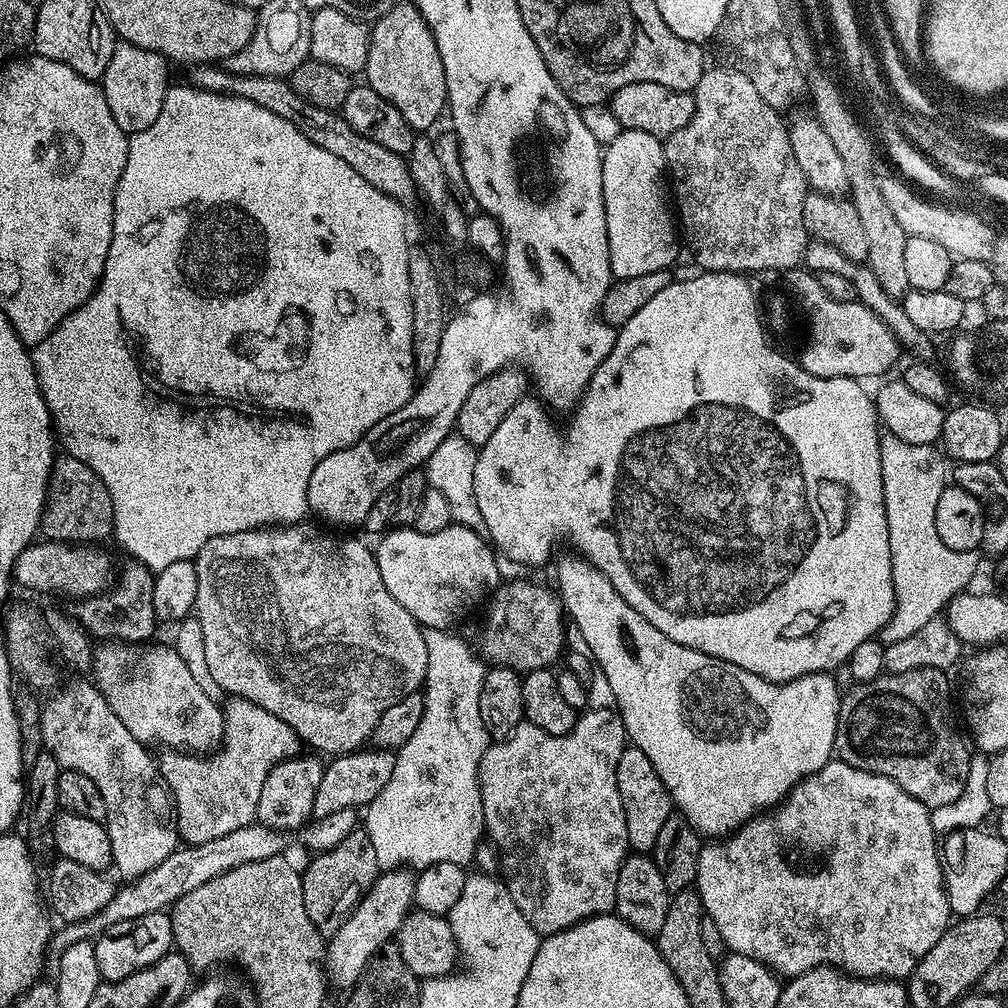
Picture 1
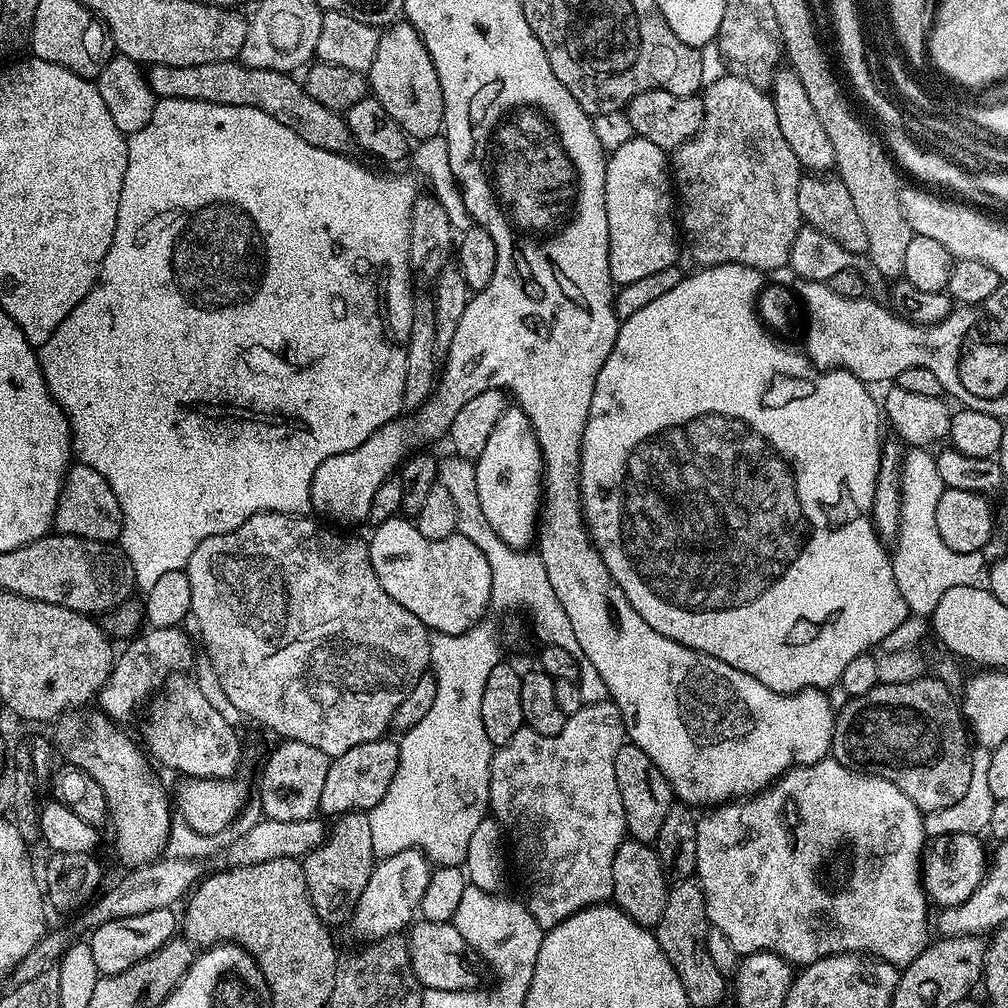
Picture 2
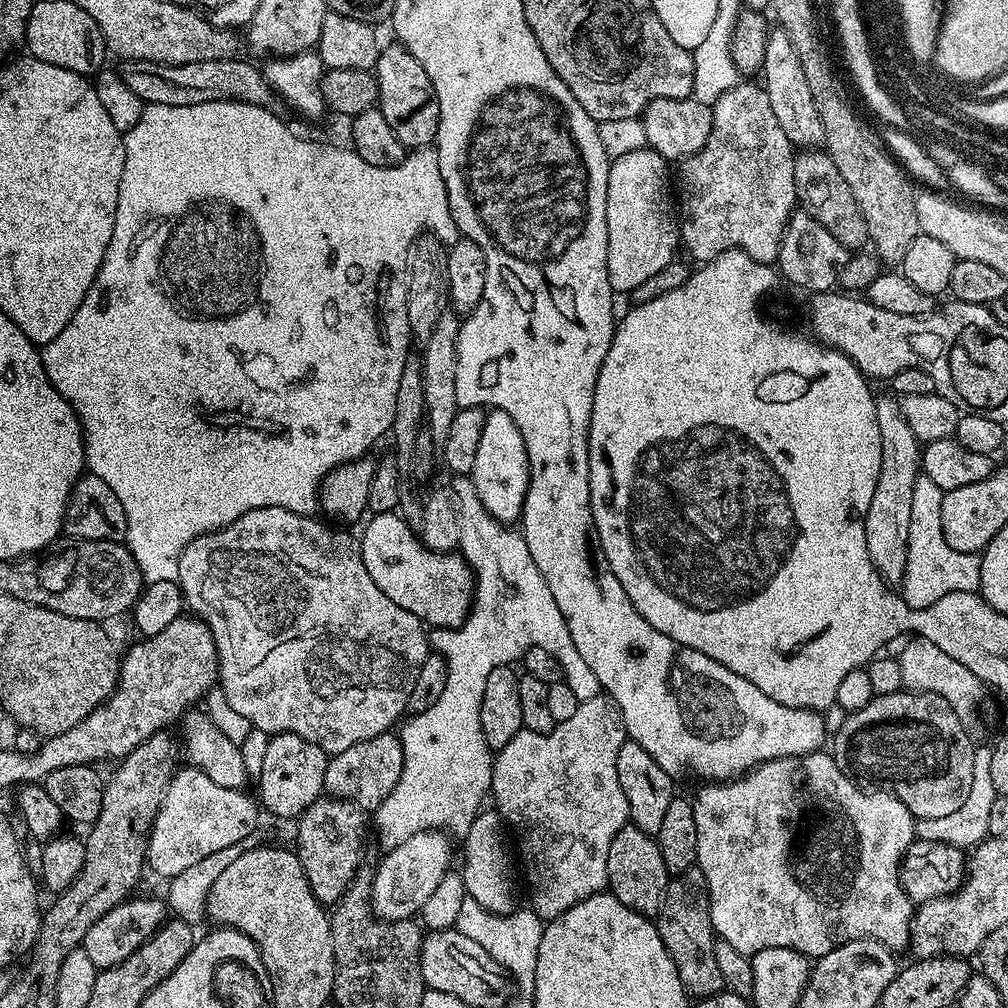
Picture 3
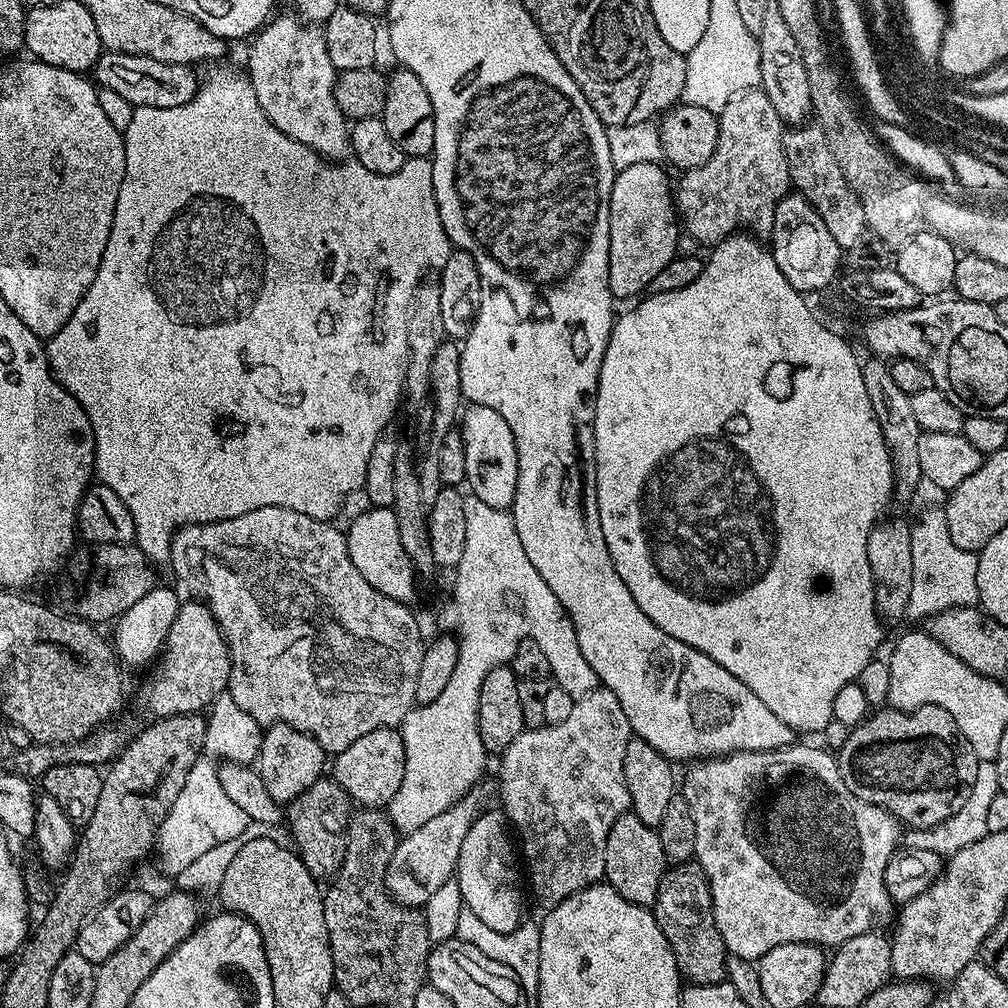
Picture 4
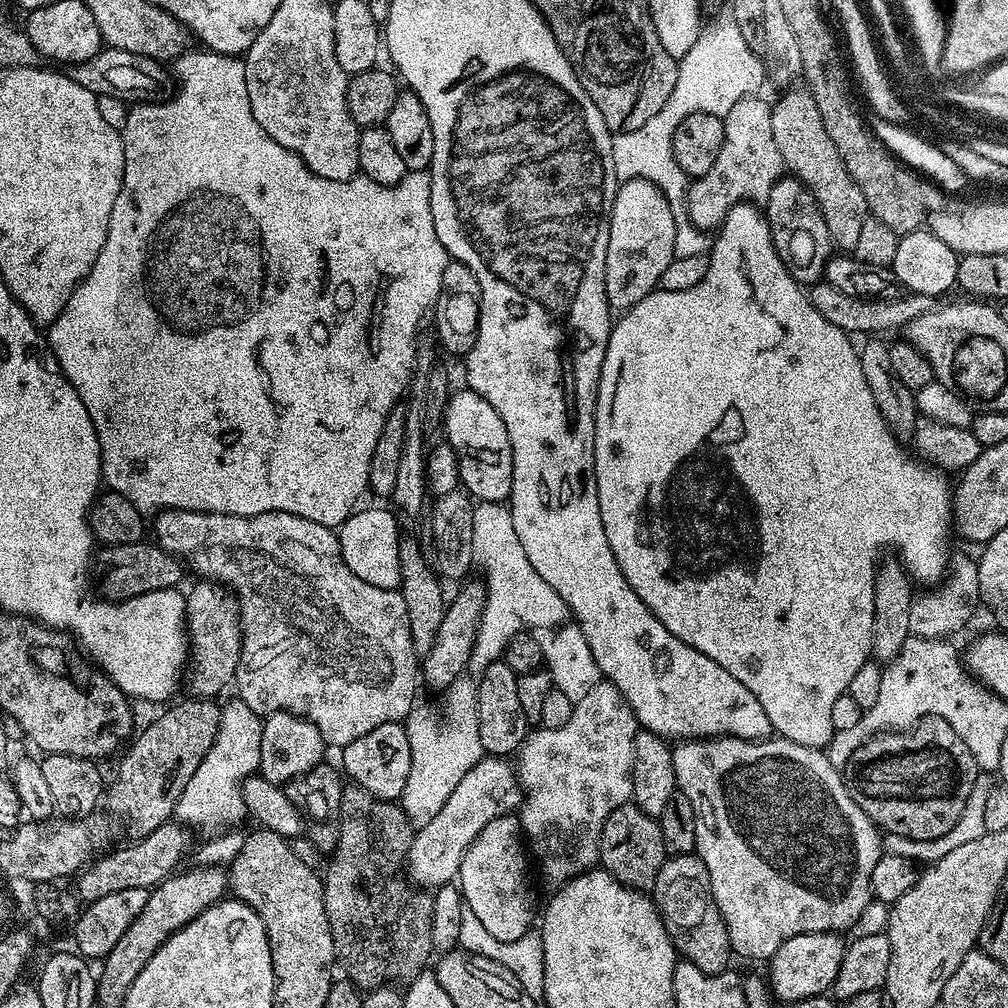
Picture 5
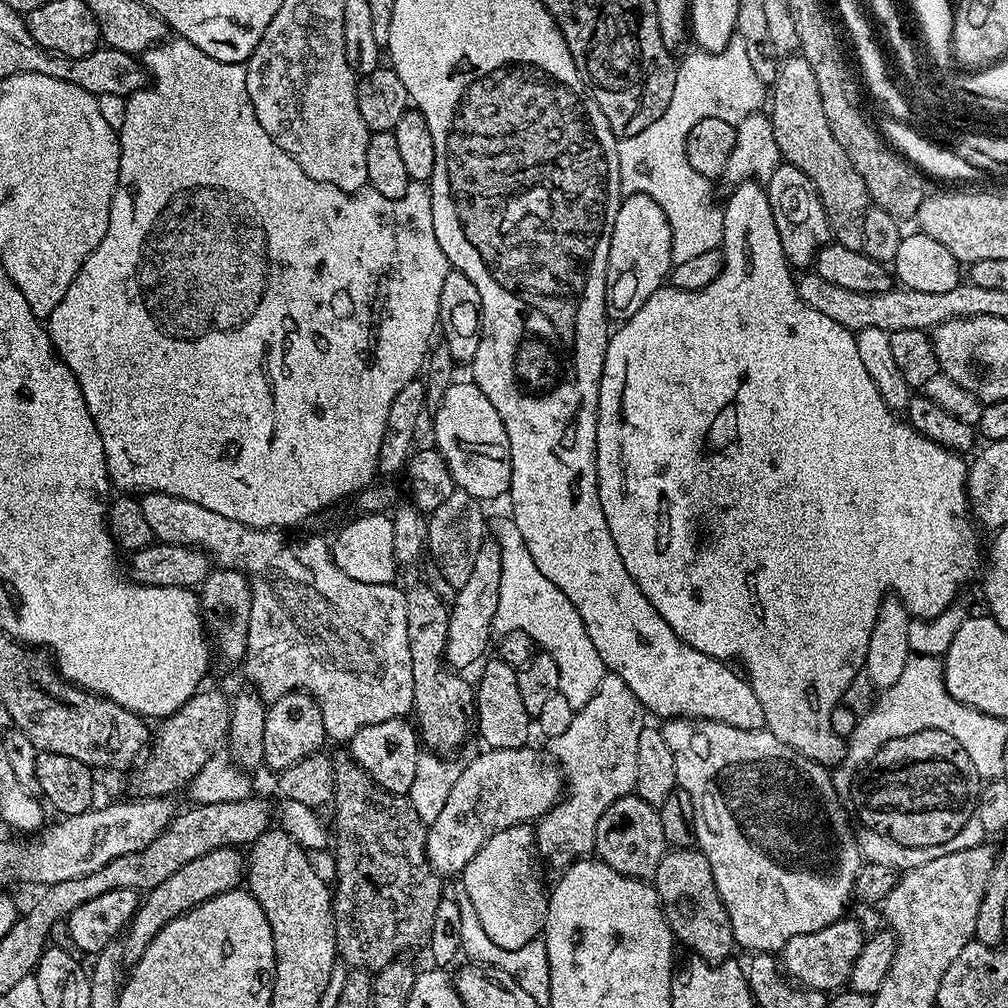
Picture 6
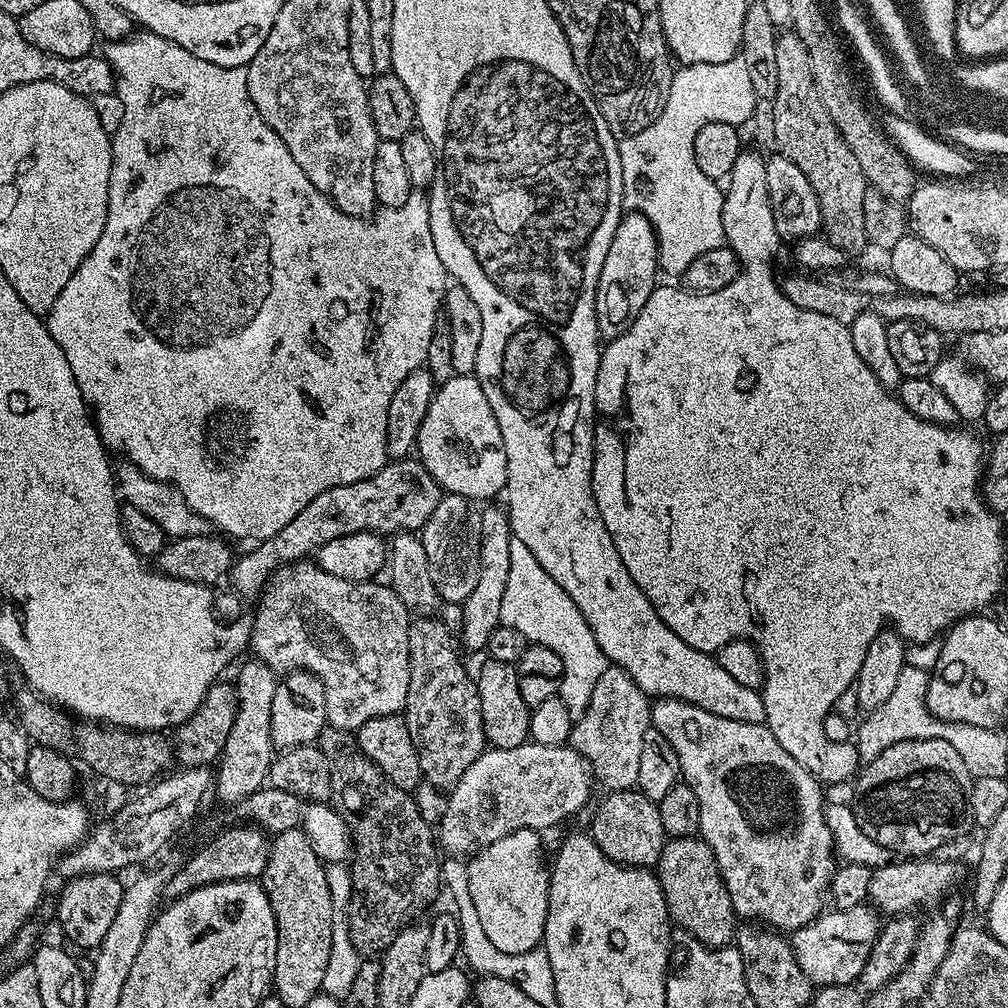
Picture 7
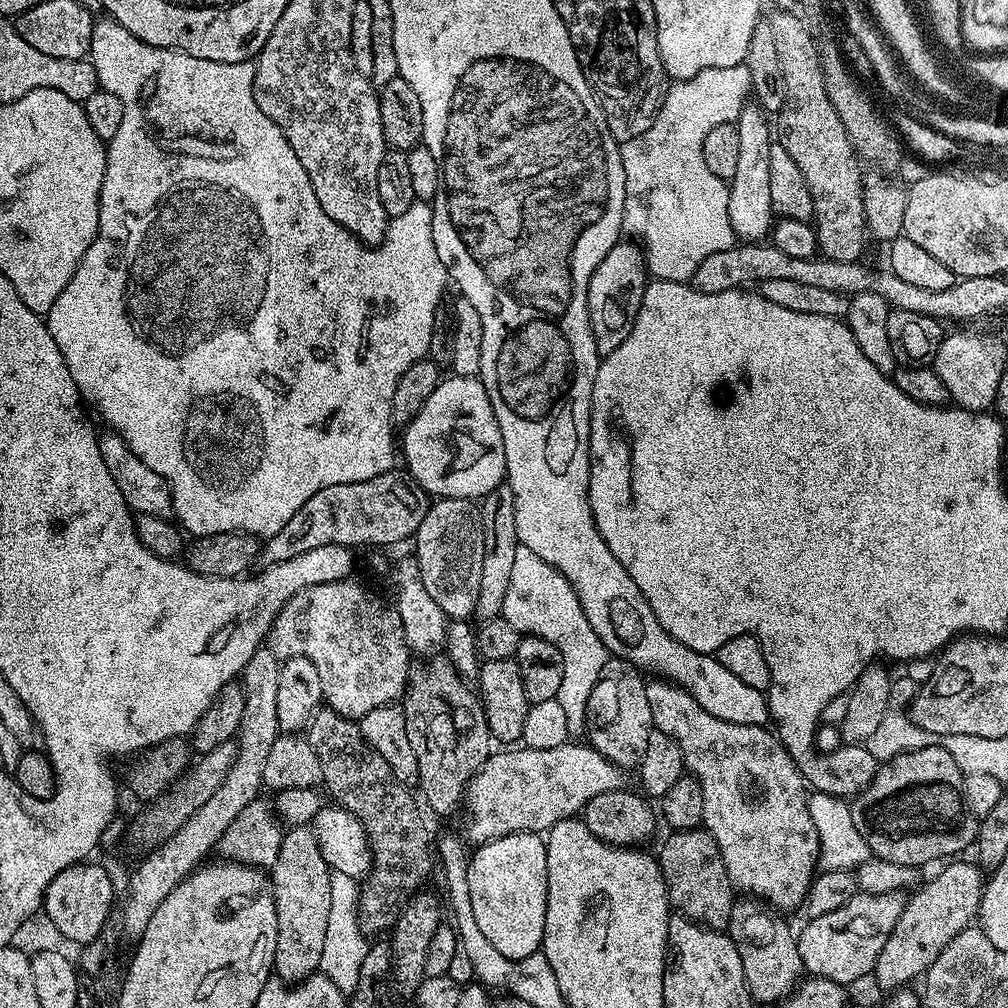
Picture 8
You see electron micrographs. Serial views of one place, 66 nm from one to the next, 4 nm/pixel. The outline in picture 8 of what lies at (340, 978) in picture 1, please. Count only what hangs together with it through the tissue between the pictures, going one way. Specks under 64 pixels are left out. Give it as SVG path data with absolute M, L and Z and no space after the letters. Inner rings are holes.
M569 742L554 746L554 750L534 750L523 746L512 746L507 750L493 751L492 756L476 771L476 777L468 784L466 812L468 808L469 845L489 844L492 840L518 835L519 832L547 833L558 822L583 813L592 798L606 791L619 791L625 787L625 769L610 762L587 742Z

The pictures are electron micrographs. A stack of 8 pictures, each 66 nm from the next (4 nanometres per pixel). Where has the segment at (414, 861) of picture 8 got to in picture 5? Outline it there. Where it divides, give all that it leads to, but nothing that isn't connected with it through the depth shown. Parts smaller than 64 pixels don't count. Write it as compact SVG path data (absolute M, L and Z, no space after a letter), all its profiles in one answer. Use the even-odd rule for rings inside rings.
M349 783L345 787L344 793L342 794L342 802L340 803L340 841L336 843L335 852L331 853L330 860L332 860L332 865L329 866L328 873L323 873L322 879L324 882L326 918L330 922L330 930L336 943L336 959L339 967L344 967L343 975L361 990L383 988L389 982L400 982L396 980L412 980L427 966L428 959L430 959L429 964L433 959L434 949L432 939L430 938L430 922L434 914L433 893L413 884L404 873L406 857L412 845L413 835L414 825L405 814L404 809L400 807L399 803L374 798L374 794L370 794L365 788L360 788L353 783Z

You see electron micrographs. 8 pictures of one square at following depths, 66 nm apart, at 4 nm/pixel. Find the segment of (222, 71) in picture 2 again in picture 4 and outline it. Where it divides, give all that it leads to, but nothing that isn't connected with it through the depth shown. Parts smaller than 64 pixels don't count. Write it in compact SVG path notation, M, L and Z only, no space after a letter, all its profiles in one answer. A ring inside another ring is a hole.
M105 51L92 71L99 87L121 94L133 107L150 106L152 109L169 109L184 106L193 100L200 85L197 72L189 64L162 63L144 55L128 55L125 52Z

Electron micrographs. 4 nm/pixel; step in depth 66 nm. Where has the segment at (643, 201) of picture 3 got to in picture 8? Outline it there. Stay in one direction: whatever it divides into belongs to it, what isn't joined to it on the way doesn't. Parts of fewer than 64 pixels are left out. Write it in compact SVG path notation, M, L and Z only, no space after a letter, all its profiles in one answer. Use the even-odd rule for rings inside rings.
M621 239L620 243L610 250L610 254L606 254L602 262L598 262L598 270L594 270L588 287L588 309L594 342L601 357L618 350L618 346L626 342L640 309L645 283L644 250L639 243L631 239Z

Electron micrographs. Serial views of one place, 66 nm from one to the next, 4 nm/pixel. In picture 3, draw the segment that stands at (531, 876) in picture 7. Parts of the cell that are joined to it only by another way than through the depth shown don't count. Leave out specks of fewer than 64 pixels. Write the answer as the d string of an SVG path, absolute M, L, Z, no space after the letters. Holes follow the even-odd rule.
M489 808L477 813L470 830L463 837L464 844L464 890L467 899L478 902L491 912L507 914L517 907L516 904L516 880L518 884L518 868L514 863L514 856L508 853L506 840L508 830L500 813Z

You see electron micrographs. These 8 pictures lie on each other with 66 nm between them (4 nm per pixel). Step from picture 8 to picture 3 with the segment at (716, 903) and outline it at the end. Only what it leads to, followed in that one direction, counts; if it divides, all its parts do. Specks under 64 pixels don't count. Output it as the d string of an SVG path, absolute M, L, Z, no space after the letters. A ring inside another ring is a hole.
M693 866L669 879L664 901L654 923L689 997L703 998L725 991L724 975L714 958L714 946L718 937L712 928L708 887L700 868Z

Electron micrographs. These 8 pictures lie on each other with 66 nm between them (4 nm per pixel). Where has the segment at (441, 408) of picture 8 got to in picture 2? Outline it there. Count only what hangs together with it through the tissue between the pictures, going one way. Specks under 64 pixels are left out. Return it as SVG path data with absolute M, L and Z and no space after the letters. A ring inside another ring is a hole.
M504 411L490 438L486 438L482 454L474 463L478 478L478 502L482 502L486 522L490 522L494 534L498 534L506 546L527 549L538 532L542 507L542 461L536 435L523 412Z

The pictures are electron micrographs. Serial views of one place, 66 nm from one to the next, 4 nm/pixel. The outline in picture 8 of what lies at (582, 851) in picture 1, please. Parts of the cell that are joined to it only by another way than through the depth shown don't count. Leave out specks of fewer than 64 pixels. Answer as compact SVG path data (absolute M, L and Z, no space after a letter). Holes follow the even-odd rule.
M609 658L588 699L587 743L619 768L631 770L642 762L646 742L653 731L650 702L646 702L646 680L641 669L629 660Z

